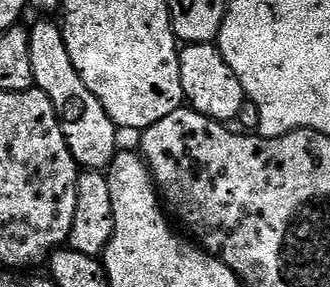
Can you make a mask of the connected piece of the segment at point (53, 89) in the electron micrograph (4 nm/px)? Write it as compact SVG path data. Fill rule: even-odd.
M41 19L37 26L32 26L29 42L31 43L31 71L36 88L51 99L57 116L61 119L61 130L67 139L67 147L77 160L78 166L85 171L105 171L119 152L117 125L107 115L103 103L91 95L87 83L79 79L79 71L75 71L75 63L71 63L71 55L67 55L65 34L62 26L53 19Z

